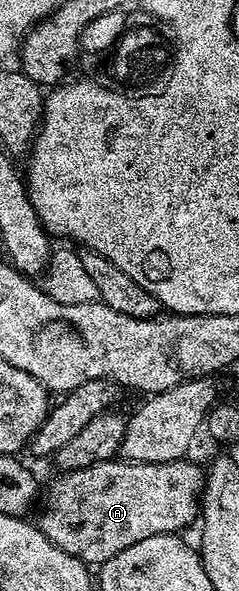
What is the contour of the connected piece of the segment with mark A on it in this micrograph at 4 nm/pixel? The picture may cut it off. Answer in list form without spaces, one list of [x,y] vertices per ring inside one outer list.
[[[112,460],[60,473],[48,490],[46,487],[43,511],[37,519],[39,530],[57,548],[86,564],[107,562],[129,544],[154,534],[179,534],[201,514],[205,470],[191,461],[145,464]]]

